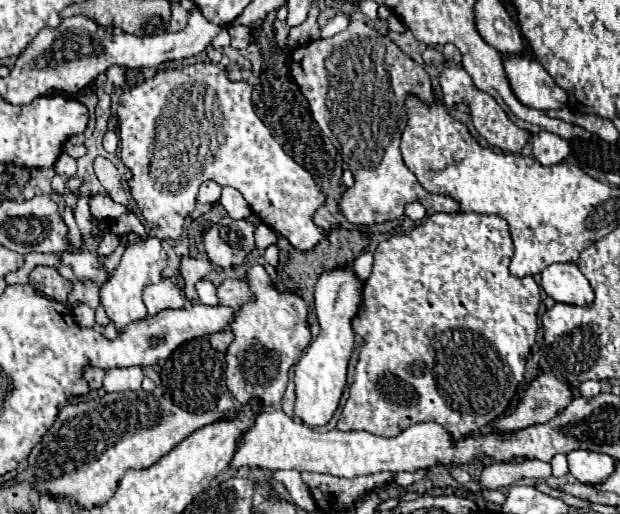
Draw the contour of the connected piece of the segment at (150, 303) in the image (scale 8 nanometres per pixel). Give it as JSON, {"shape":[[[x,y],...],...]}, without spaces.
{"shape":[[[162,278],[158,284],[150,284],[148,288],[144,288],[142,300],[150,316],[166,308],[184,308],[186,304],[182,290],[170,278]]]}

